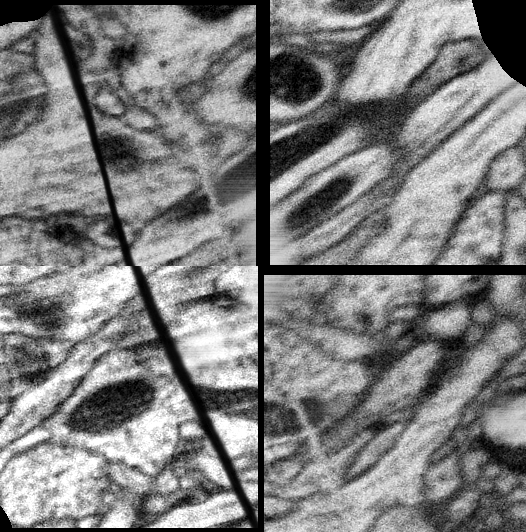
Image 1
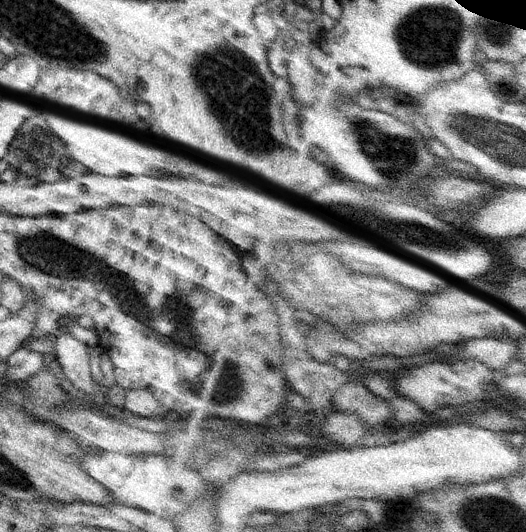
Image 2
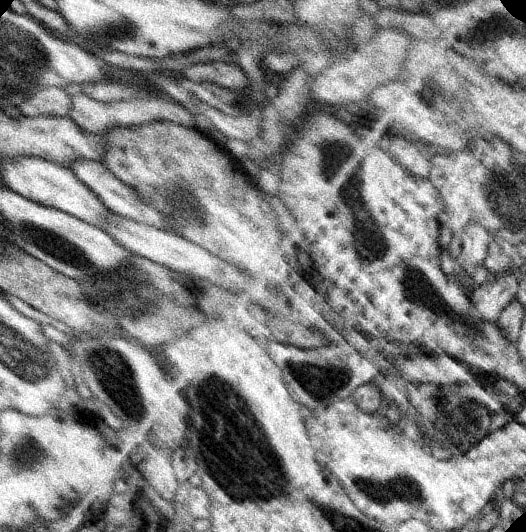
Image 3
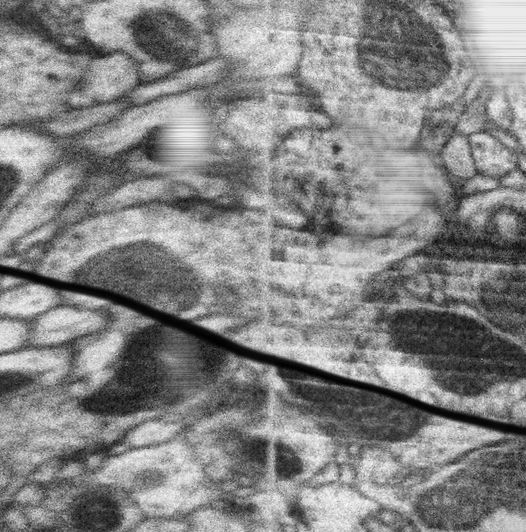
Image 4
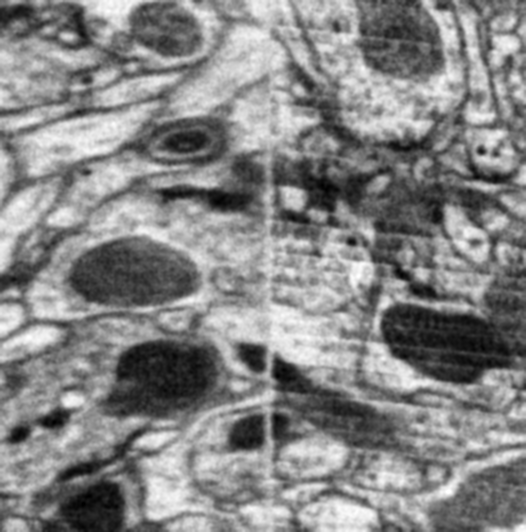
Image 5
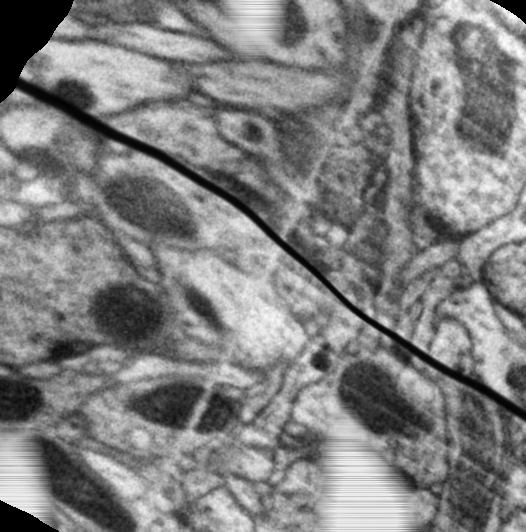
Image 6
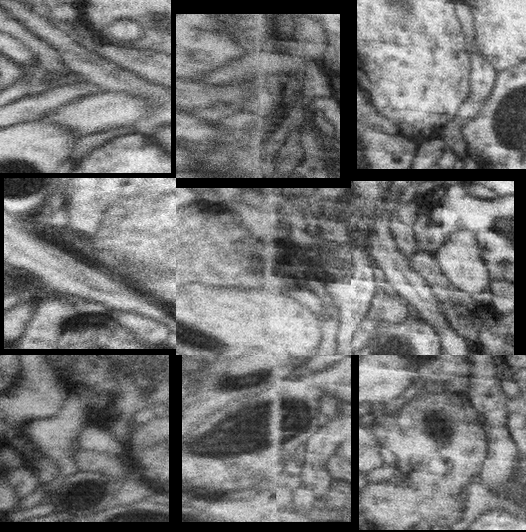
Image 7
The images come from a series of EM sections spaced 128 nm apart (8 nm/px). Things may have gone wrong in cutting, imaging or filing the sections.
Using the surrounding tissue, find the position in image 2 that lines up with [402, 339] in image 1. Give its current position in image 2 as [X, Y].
[333, 397]

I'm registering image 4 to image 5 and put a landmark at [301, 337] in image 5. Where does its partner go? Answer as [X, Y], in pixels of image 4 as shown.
[298, 350]

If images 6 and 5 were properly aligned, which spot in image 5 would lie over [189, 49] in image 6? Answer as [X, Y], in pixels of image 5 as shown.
[100, 97]

